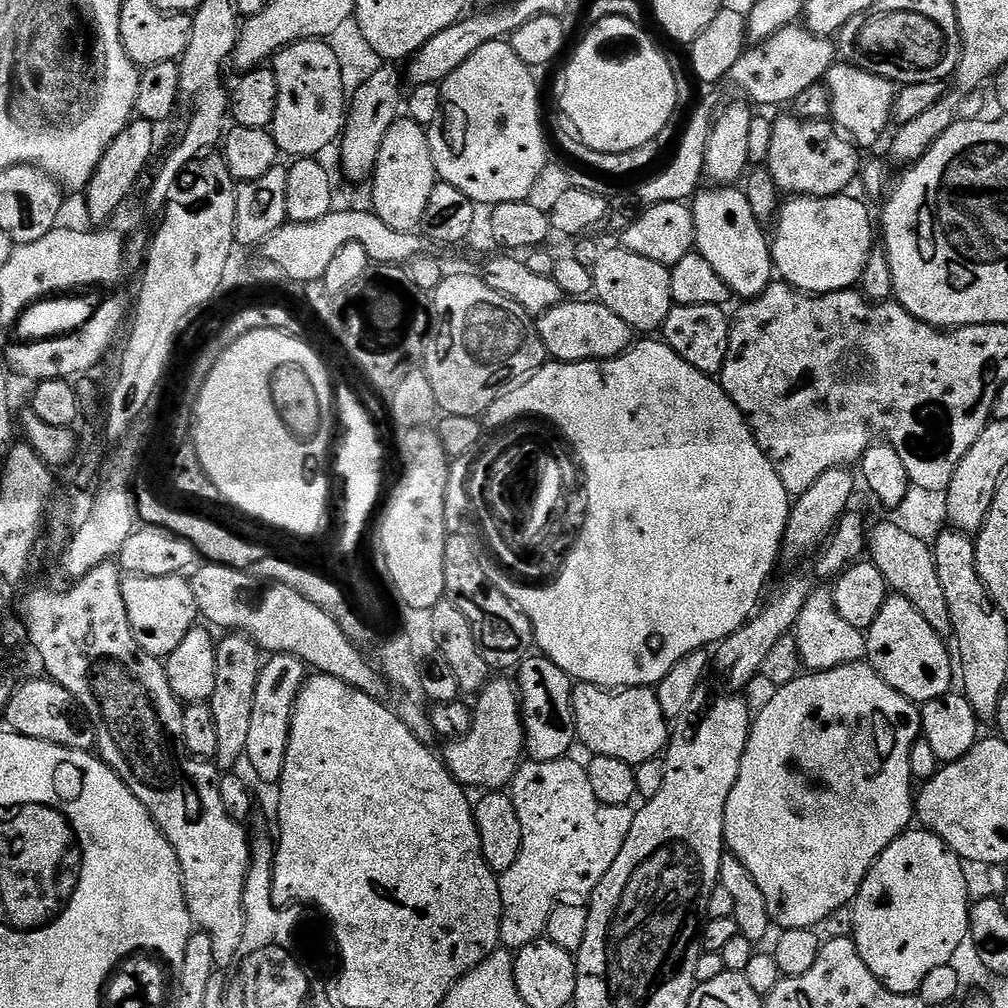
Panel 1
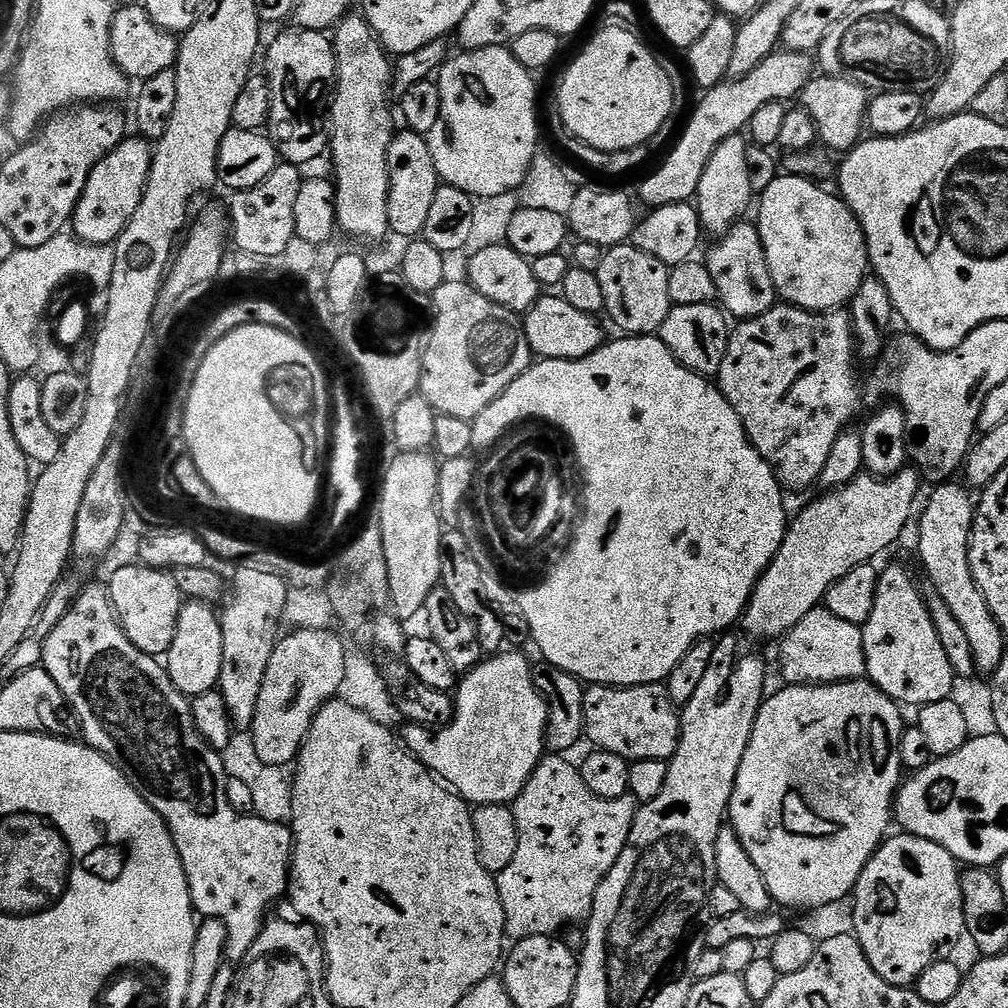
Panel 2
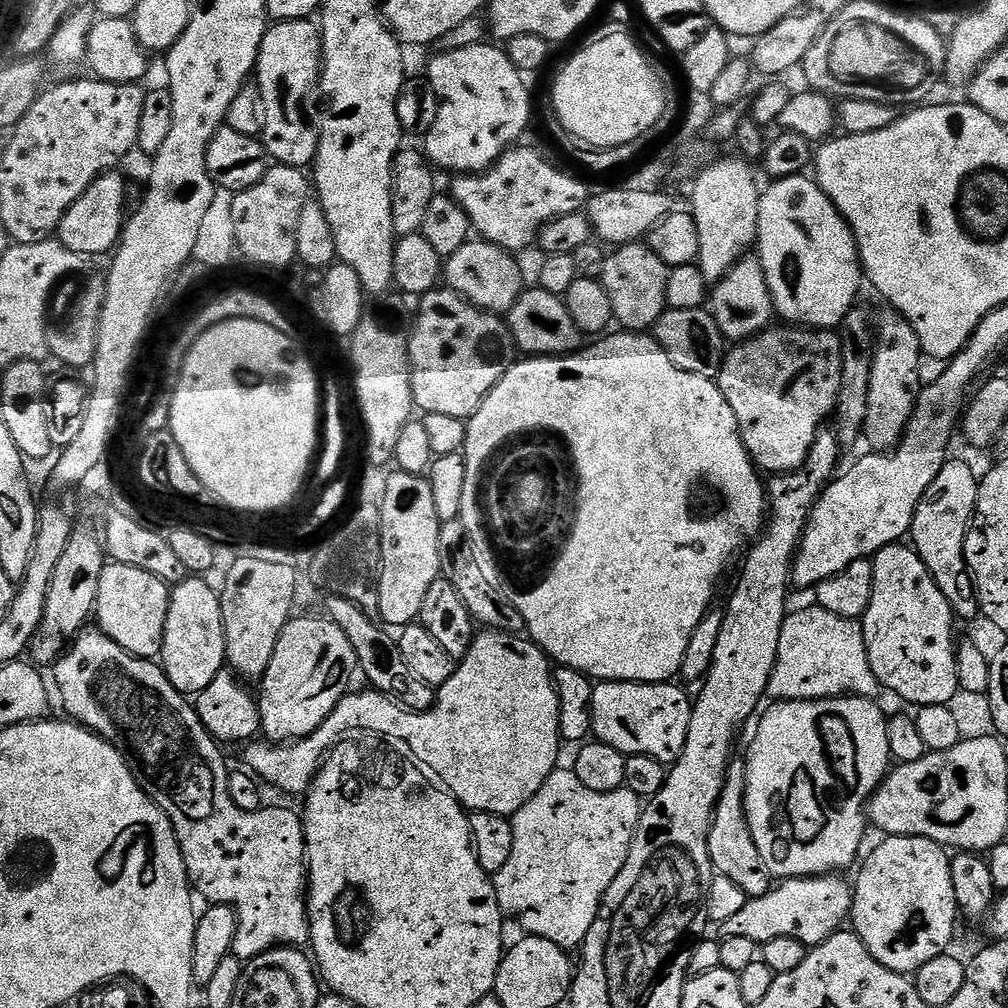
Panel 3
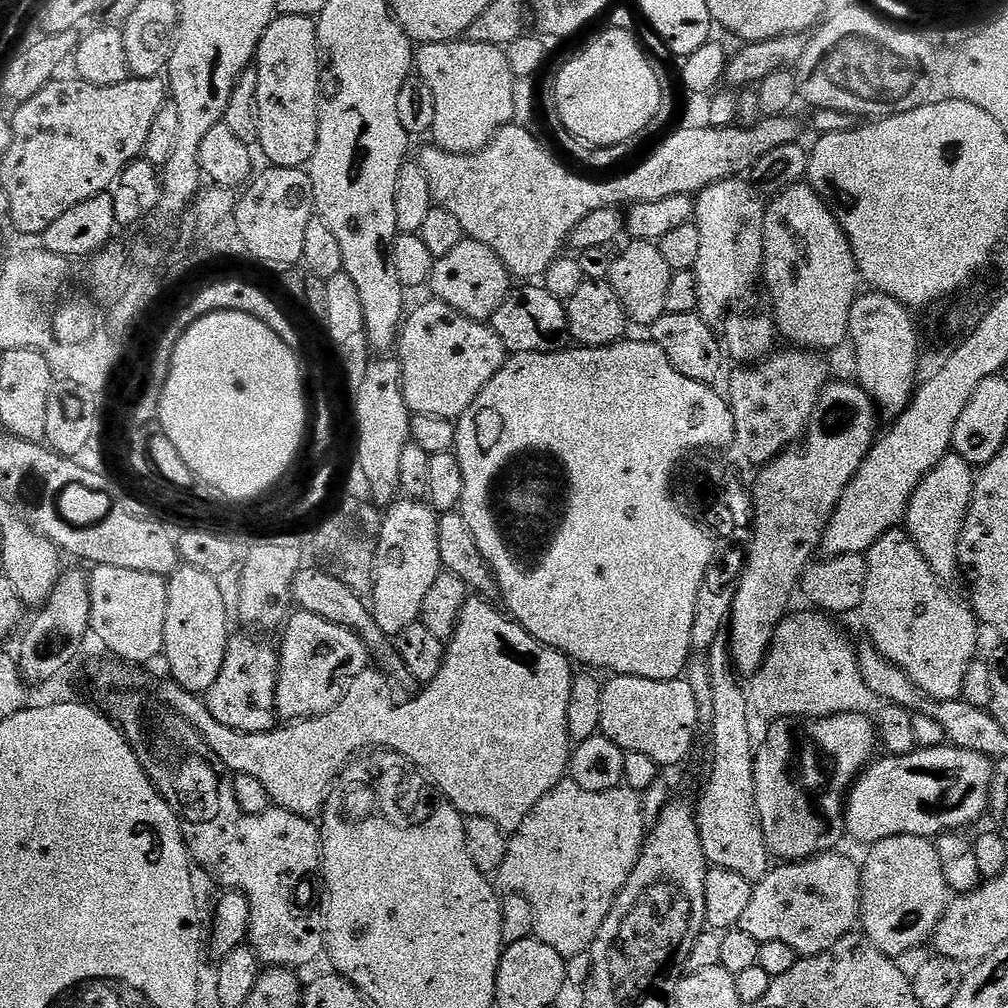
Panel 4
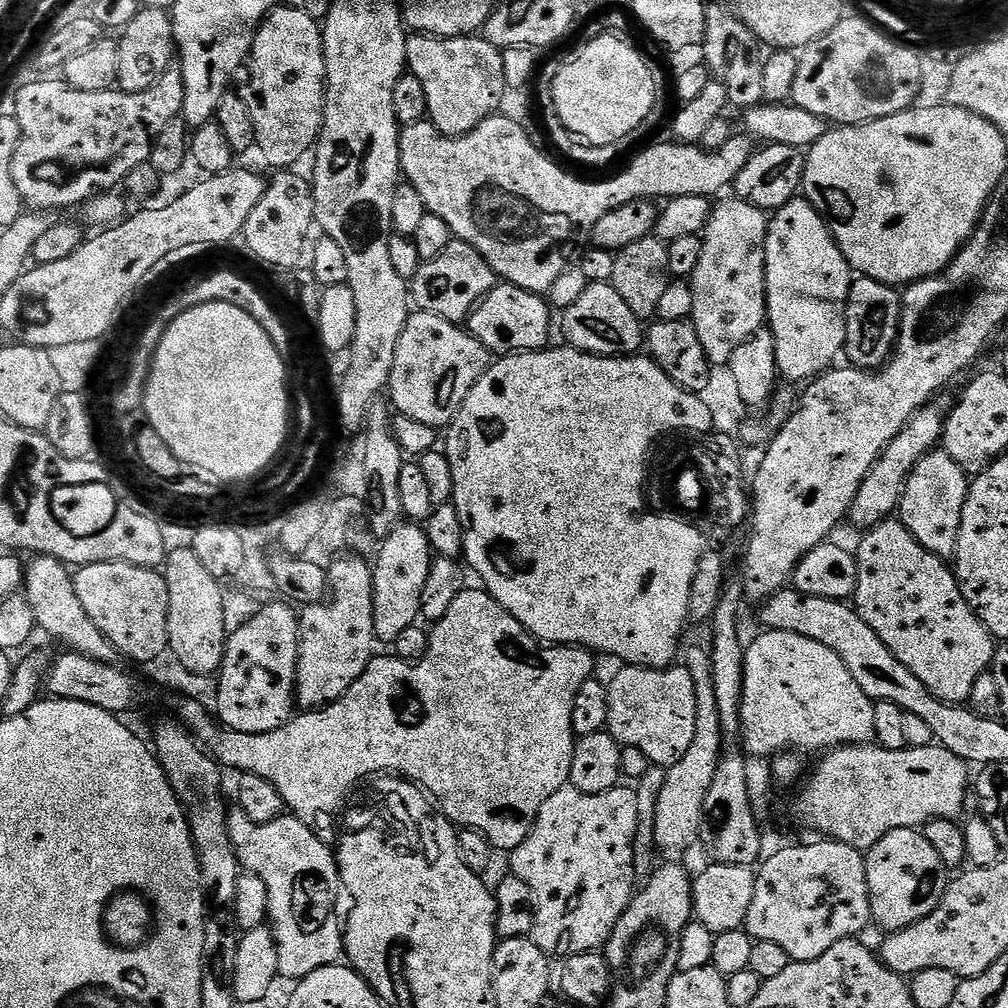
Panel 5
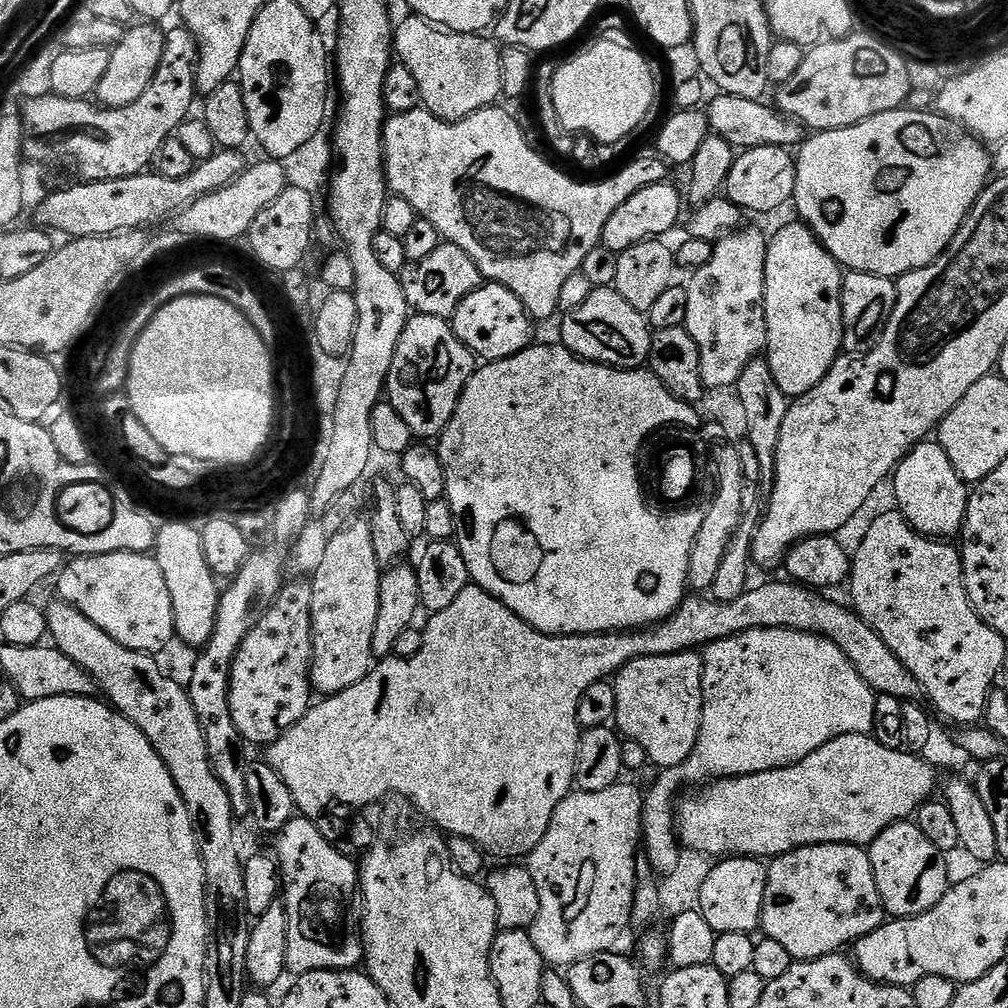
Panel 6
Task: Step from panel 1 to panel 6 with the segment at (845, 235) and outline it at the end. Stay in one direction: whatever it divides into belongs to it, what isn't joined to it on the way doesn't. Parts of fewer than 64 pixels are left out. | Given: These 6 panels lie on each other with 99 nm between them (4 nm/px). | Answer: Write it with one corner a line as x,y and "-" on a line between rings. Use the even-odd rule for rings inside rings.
803,222
788,224
776,233
771,233
766,254
766,290
764,291
764,313
768,347
766,359
778,382
778,390
788,397
805,396
834,366
844,346
844,323
842,322
842,286
845,273
822,246
822,242

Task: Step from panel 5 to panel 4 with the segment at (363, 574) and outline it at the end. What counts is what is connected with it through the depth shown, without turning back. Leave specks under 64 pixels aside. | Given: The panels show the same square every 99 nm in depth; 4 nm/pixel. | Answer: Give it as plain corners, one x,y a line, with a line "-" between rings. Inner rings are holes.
293,611
283,625
283,632
284,637
278,640
280,672
276,676
276,715
281,721
309,720
312,716
326,714
331,708
338,706
352,680
369,667
370,649
362,643
359,636
355,636
350,629
343,628
340,624
318,618
318,614

